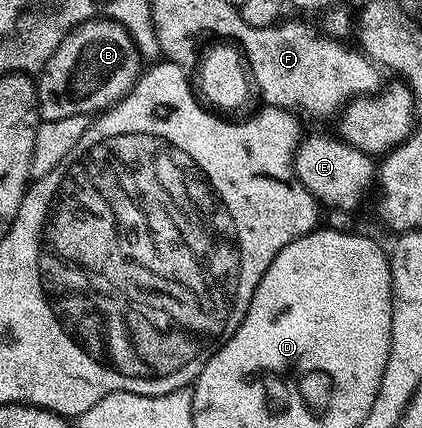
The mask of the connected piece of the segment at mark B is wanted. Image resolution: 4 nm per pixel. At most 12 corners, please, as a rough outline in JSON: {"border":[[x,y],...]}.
{"border":[[114,17],[66,34],[38,75],[39,116],[126,98],[141,55]]}

